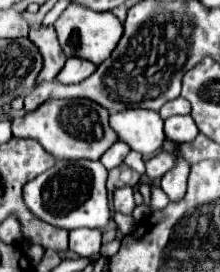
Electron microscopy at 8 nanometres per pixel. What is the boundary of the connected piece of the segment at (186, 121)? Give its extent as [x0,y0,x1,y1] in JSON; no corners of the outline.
[165,116,199,144]

